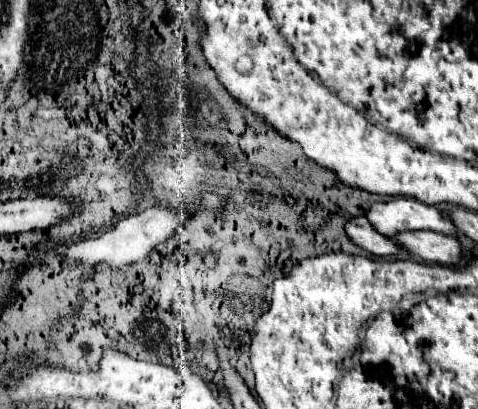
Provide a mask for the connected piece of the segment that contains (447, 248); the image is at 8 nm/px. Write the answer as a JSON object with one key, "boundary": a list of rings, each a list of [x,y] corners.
{"boundary":[[[404,231],[394,235],[396,243],[404,247],[406,253],[412,257],[420,257],[426,263],[440,263],[440,265],[456,265],[462,257],[460,243],[444,233],[436,231]]]}

